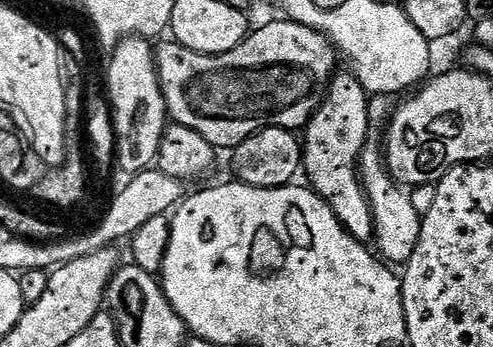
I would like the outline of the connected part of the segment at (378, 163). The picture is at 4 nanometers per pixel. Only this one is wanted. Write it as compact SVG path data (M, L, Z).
M366 144L365 150L361 153L359 172L361 184L364 185L366 193L369 194L371 211L373 212L375 249L386 262L401 267L411 259L411 255L415 255L415 243L419 243L422 214L419 209L417 213L412 199L405 194L408 192L398 185L393 176L389 174L387 157L382 146L373 144Z

